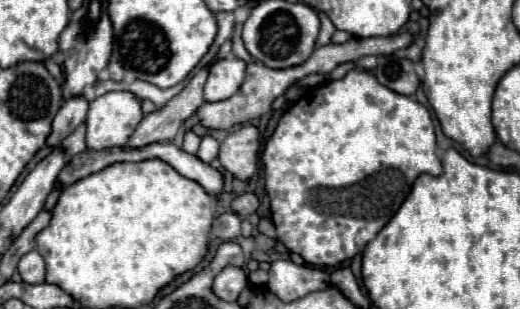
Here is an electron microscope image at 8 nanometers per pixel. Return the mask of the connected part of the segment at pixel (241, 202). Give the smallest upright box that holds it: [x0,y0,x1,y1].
[232,192,258,216]

